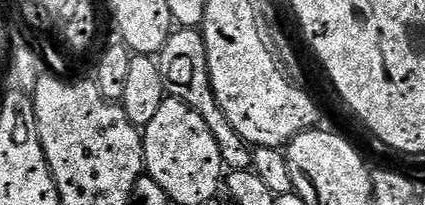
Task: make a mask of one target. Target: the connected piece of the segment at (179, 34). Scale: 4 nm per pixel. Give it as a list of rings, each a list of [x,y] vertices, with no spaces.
[[[180,27],[173,30],[158,56],[164,90],[171,98],[186,101],[206,125],[210,125],[210,133],[214,133],[214,141],[218,141],[218,153],[222,153],[222,161],[228,171],[251,171],[253,148],[242,137],[238,137],[238,129],[226,121],[226,113],[222,113],[222,105],[218,105],[218,97],[214,97],[214,89],[210,81],[210,65],[206,57],[204,36],[197,28]]]

